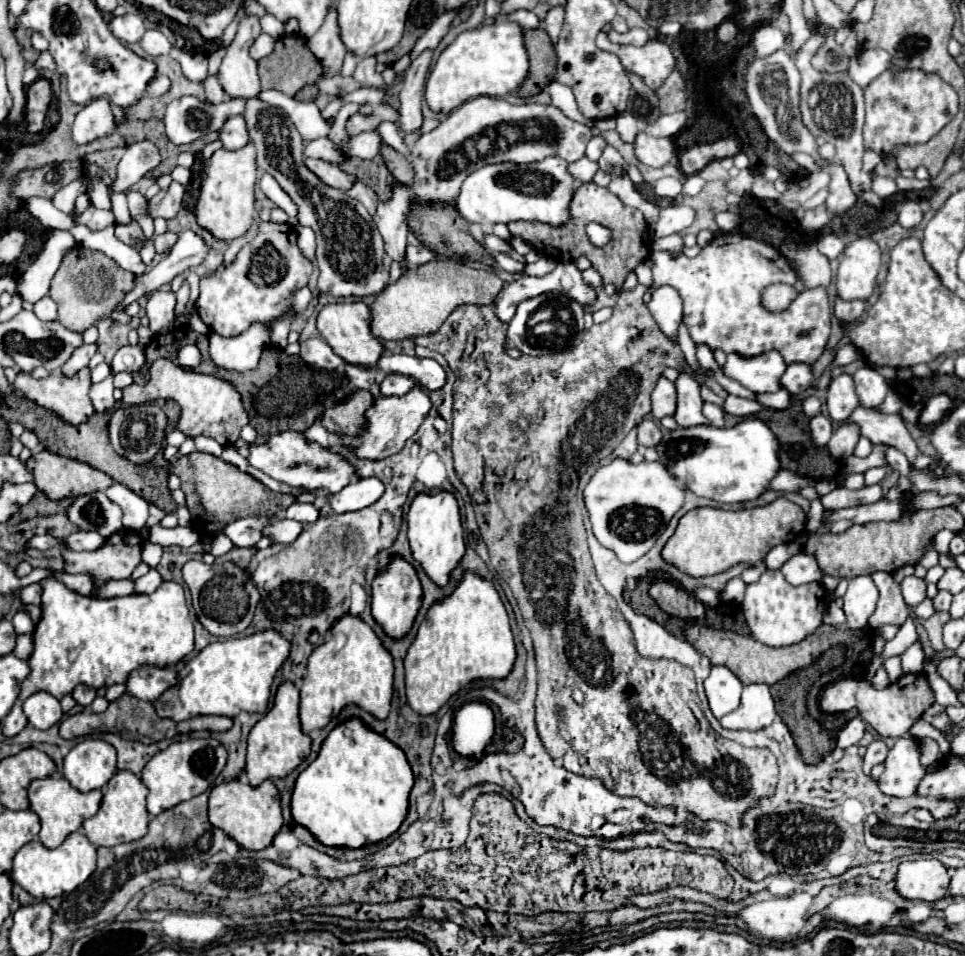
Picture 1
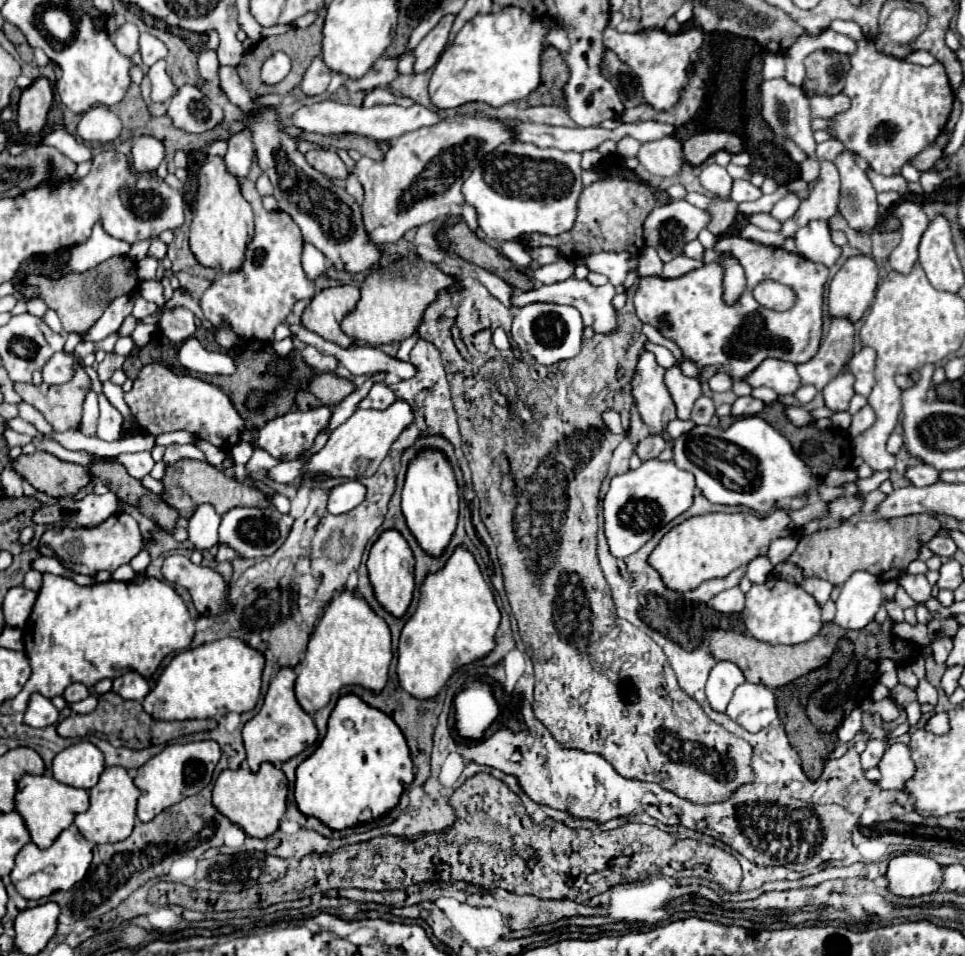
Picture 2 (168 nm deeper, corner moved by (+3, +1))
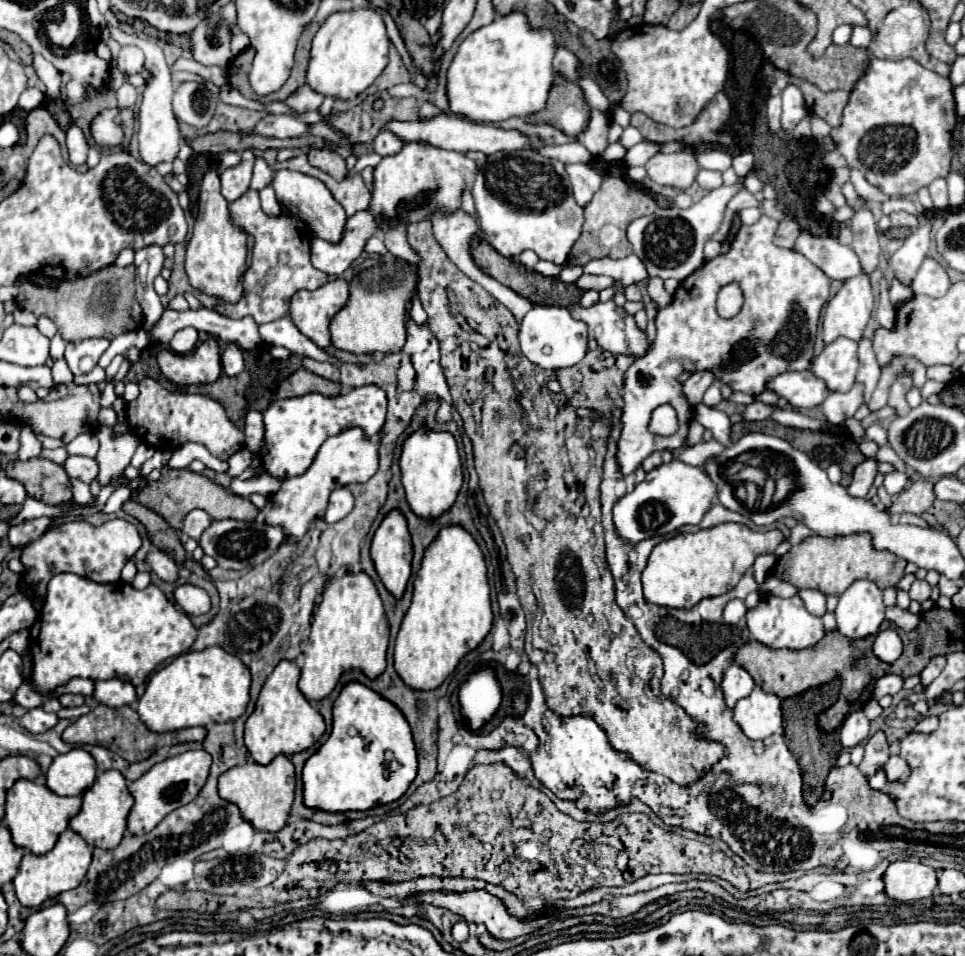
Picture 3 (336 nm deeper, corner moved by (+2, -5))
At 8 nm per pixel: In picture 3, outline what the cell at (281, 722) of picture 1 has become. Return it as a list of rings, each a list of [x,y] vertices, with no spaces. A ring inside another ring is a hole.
[[[280,661],[276,669],[268,675],[260,691],[256,713],[252,713],[246,721],[244,743],[248,747],[250,757],[260,765],[268,765],[278,755],[290,757],[294,753],[306,751],[326,731],[322,715],[300,693],[298,677],[300,677],[300,669],[294,661]]]

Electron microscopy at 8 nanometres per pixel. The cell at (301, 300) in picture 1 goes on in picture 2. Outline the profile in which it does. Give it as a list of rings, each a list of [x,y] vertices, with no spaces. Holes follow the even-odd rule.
[[[305,243],[305,247],[303,247],[303,269],[305,269],[307,277],[317,279],[327,269],[327,265],[329,265],[327,257],[321,251],[317,251],[313,245]]]

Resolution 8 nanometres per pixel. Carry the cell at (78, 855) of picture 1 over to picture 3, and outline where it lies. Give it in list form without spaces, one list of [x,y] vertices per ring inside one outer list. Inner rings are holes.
[[[66,829],[56,847],[44,855],[34,855],[34,853],[26,853],[22,857],[20,869],[14,877],[14,887],[16,887],[16,895],[20,899],[20,903],[24,907],[38,907],[40,903],[44,903],[46,899],[54,899],[64,891],[76,889],[82,879],[86,877],[86,871],[90,867],[92,861],[92,847],[72,829]]]

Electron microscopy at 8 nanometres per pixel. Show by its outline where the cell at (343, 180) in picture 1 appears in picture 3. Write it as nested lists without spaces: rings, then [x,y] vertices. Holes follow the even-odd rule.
[[[310,149],[308,151],[308,163],[334,179],[342,181],[346,177],[346,161],[338,151],[324,151],[324,149]]]

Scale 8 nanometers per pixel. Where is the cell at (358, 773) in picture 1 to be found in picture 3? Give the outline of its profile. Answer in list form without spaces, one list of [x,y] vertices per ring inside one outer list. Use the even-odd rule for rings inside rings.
[[[348,683],[334,701],[332,721],[328,741],[304,765],[304,805],[328,813],[342,813],[368,811],[382,803],[398,801],[414,781],[418,767],[412,733],[404,715],[366,685]],[[348,727],[354,727],[358,735],[350,737]],[[386,751],[392,751],[390,761],[386,761]]]

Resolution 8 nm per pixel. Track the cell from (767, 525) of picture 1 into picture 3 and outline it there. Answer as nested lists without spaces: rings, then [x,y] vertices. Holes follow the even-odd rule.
[[[722,523],[722,525],[710,527],[710,529],[700,529],[696,533],[682,533],[682,535],[676,535],[672,539],[666,539],[666,541],[658,543],[652,549],[648,565],[642,571],[644,597],[650,603],[656,603],[656,605],[662,605],[662,607],[688,609],[688,607],[696,605],[700,599],[704,599],[704,597],[714,597],[714,595],[728,593],[740,581],[740,577],[754,565],[754,559],[758,555],[774,553],[774,549],[782,541],[784,541],[784,535],[782,535],[780,529],[760,533],[760,531],[748,529],[746,525],[740,525],[740,523]]]

